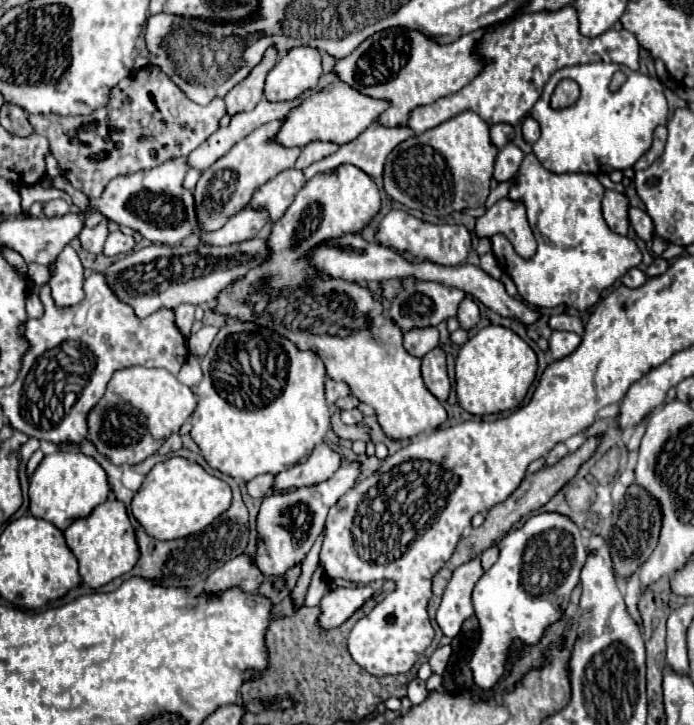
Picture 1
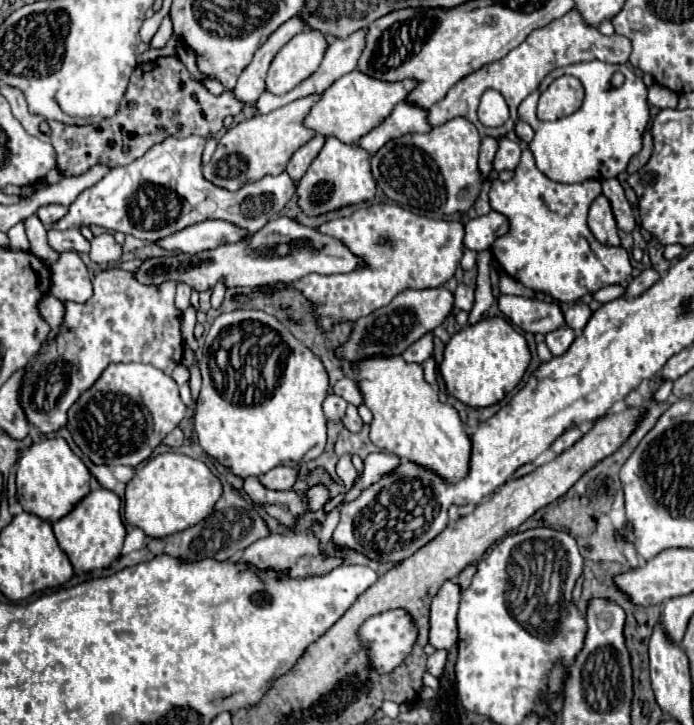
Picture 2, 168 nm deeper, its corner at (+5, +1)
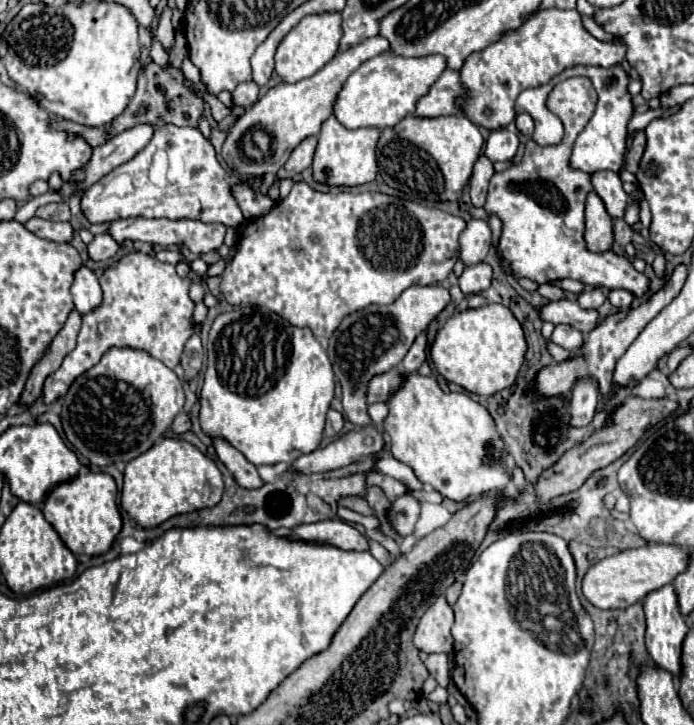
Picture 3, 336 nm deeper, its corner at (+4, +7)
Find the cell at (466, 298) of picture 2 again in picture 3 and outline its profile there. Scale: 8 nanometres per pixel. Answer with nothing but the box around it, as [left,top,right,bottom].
[459,263,493,295]

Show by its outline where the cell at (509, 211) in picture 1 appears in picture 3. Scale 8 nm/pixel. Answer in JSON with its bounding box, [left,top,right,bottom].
[459,219,491,267]

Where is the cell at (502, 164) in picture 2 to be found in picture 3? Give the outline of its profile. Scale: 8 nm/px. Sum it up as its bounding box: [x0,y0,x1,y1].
[483,129,519,163]

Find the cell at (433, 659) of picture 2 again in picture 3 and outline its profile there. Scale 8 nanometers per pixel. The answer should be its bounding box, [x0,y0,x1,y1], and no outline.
[425,653,451,687]

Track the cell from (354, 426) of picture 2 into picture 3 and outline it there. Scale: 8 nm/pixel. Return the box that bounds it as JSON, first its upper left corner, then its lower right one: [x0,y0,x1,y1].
[327,285,447,427]

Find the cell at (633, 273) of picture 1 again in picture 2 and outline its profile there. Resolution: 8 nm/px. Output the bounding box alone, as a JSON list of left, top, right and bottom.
[594,285,626,303]

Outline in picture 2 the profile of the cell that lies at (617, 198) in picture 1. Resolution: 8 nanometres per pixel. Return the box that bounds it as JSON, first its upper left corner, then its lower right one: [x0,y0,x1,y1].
[588,195,620,245]

